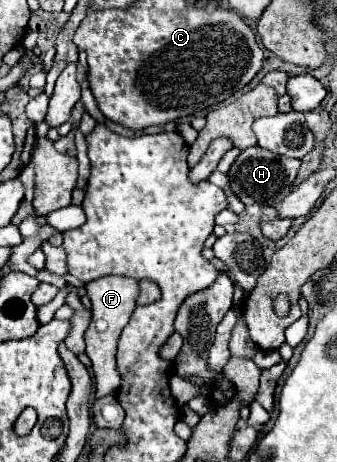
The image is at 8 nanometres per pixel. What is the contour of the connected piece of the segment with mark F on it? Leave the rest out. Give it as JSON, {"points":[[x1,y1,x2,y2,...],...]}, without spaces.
{"points":[[105,276,99,280,93,280,89,284,85,284,87,296,91,300,91,324,85,332,85,342,87,342,87,356,93,364,93,372,95,372,95,398,103,398,107,394,115,394,119,384,121,384,121,376,115,370,115,352,117,352,117,340,123,332,123,328,127,326,131,312,135,310,135,298,139,294,137,288,137,280,133,278,121,278,121,276]]}

